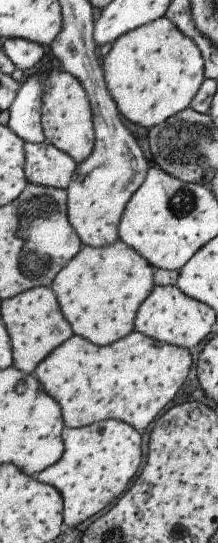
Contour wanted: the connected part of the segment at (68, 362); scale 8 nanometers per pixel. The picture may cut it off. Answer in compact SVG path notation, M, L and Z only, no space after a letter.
M135 329L126 337L107 346L93 344L89 339L74 334L59 345L33 371L36 379L61 407L64 423L69 428L81 428L110 418L123 421L141 434L154 423L158 413L174 399L192 369L192 356L186 348L159 343Z

